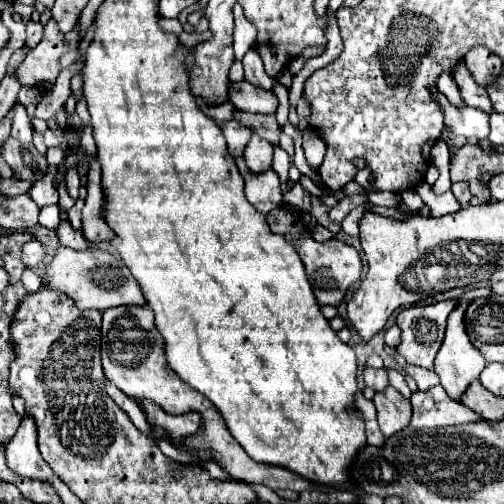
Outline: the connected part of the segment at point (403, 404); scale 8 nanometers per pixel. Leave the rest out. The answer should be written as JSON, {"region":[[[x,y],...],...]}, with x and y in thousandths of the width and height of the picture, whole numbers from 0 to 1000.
{"region":[[[768,768],[764,776],[744,780],[740,800],[748,808],[748,835],[764,867],[776,867],[812,843],[815,796],[804,792],[788,772]]]}

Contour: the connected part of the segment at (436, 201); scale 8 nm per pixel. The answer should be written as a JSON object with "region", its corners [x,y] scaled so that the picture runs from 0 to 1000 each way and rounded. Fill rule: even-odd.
{"region":[[[843,359],[835,361],[825,371],[825,381],[835,391],[837,399],[855,415],[855,427],[859,431],[871,431],[871,427],[883,427],[883,423],[899,423],[907,415],[915,415],[915,407],[907,403],[905,395],[899,395],[899,383],[887,379],[879,387],[863,387]]]}

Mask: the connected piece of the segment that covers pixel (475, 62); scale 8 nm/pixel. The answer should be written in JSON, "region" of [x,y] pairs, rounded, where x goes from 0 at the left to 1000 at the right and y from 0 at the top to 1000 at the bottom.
{"region":[[[938,93],[927,109],[923,109],[923,129],[935,141],[938,157],[954,169],[954,173],[970,173],[982,165],[982,157],[990,157],[994,141],[998,141],[998,121],[966,101],[962,93]]]}

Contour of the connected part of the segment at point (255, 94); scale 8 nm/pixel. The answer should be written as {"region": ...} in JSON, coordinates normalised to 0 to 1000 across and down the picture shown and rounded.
{"region":[[[490,161],[454,169],[454,200],[470,216],[494,220],[494,224],[546,224],[554,204],[538,181],[522,181]]]}

